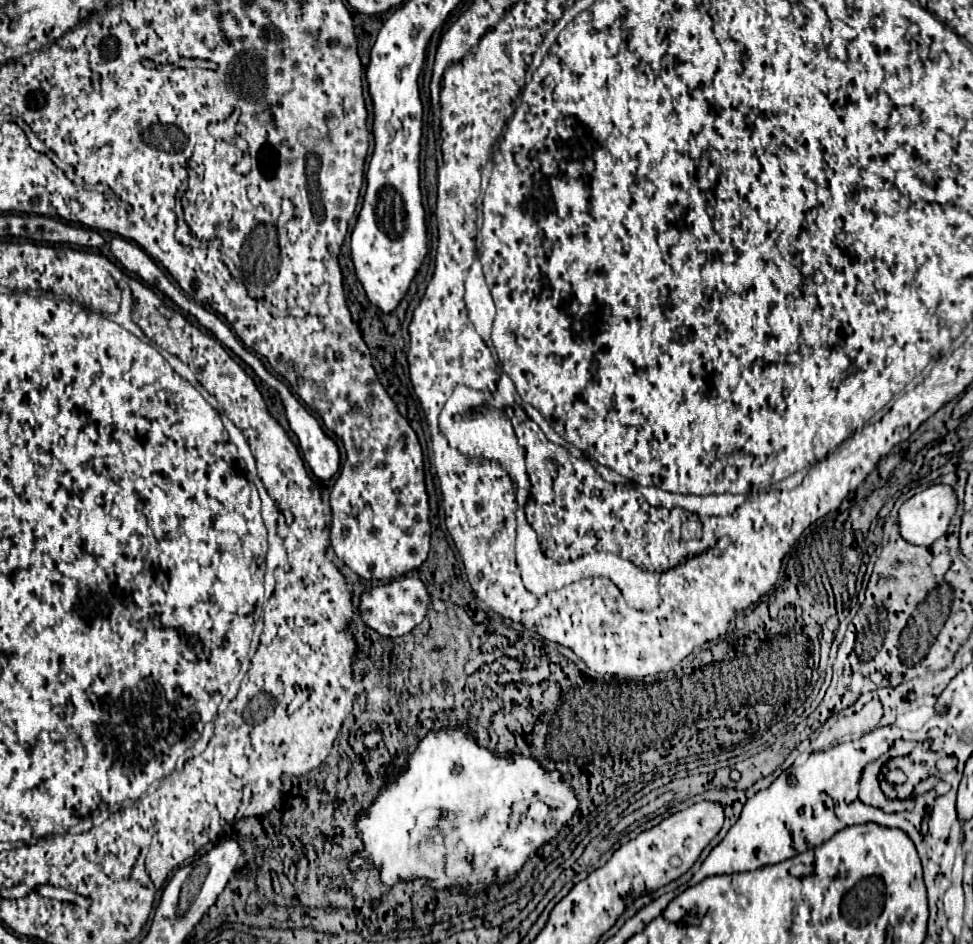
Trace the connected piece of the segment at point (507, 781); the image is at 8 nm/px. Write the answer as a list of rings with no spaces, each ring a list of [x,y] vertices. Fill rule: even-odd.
[[[458,728],[430,732],[420,742],[420,746],[416,748],[416,752],[412,752],[412,754],[400,752],[398,754],[398,760],[396,760],[396,766],[402,766],[404,772],[394,782],[388,782],[386,788],[382,788],[378,792],[378,796],[374,798],[374,804],[366,812],[362,812],[358,816],[358,830],[360,830],[362,842],[364,842],[364,852],[350,858],[350,870],[352,872],[356,868],[368,868],[368,862],[372,862],[376,868],[380,868],[380,876],[382,876],[382,882],[384,884],[394,884],[400,878],[414,880],[416,876],[428,876],[428,878],[432,878],[432,886],[434,888],[452,888],[452,890],[458,890],[460,886],[468,886],[468,890],[478,892],[478,890],[482,890],[490,882],[500,882],[500,880],[512,878],[522,868],[522,864],[528,860],[528,856],[534,854],[544,842],[548,842],[550,838],[554,838],[558,834],[558,830],[562,828],[562,824],[578,808],[578,800],[574,798],[574,794],[568,788],[568,784],[560,778],[560,772],[544,772],[538,762],[534,762],[532,758],[524,758],[524,756],[516,756],[516,758],[508,758],[508,760],[496,758],[492,752],[480,748],[470,736],[462,734]],[[456,764],[462,766],[460,772],[454,772],[454,766]]]

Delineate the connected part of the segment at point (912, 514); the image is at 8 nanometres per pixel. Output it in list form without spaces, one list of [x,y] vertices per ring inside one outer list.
[[[934,484],[926,490],[918,492],[916,496],[912,496],[910,500],[906,500],[900,506],[900,512],[898,512],[900,534],[910,544],[930,546],[934,540],[938,540],[948,530],[948,524],[950,524],[954,512],[956,512],[956,494],[954,494],[954,490],[950,486],[944,486],[944,484]]]

